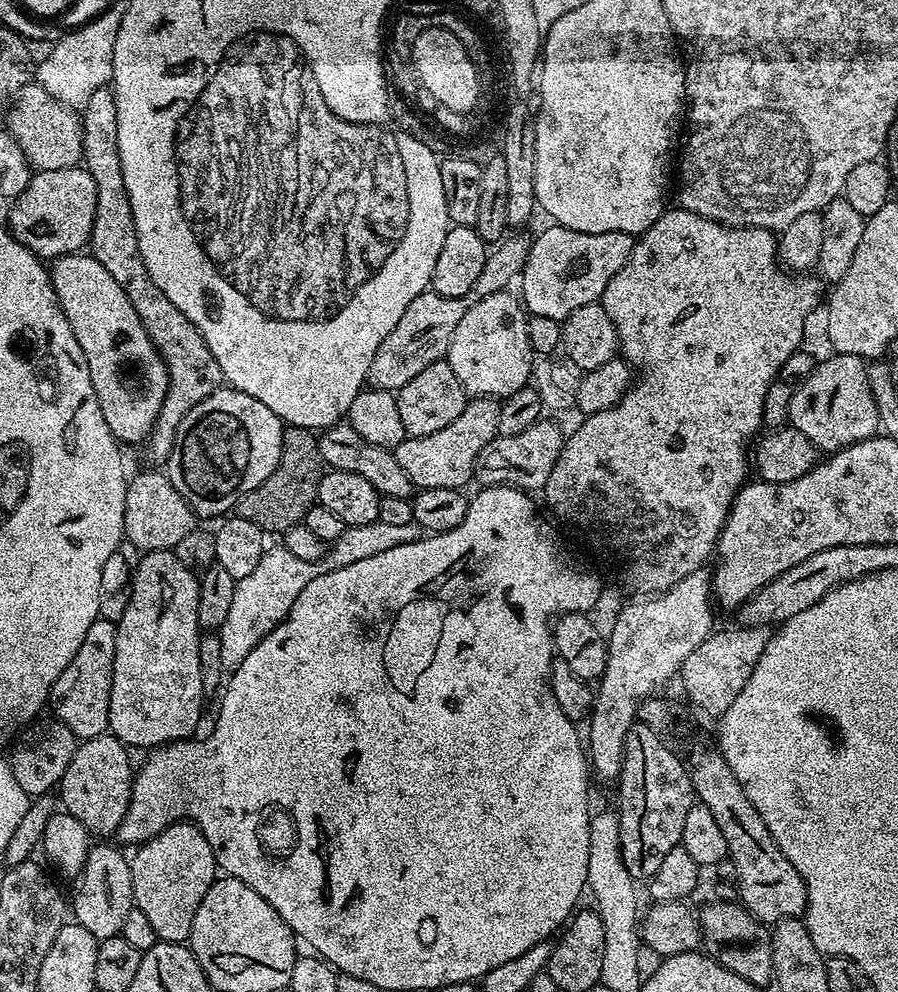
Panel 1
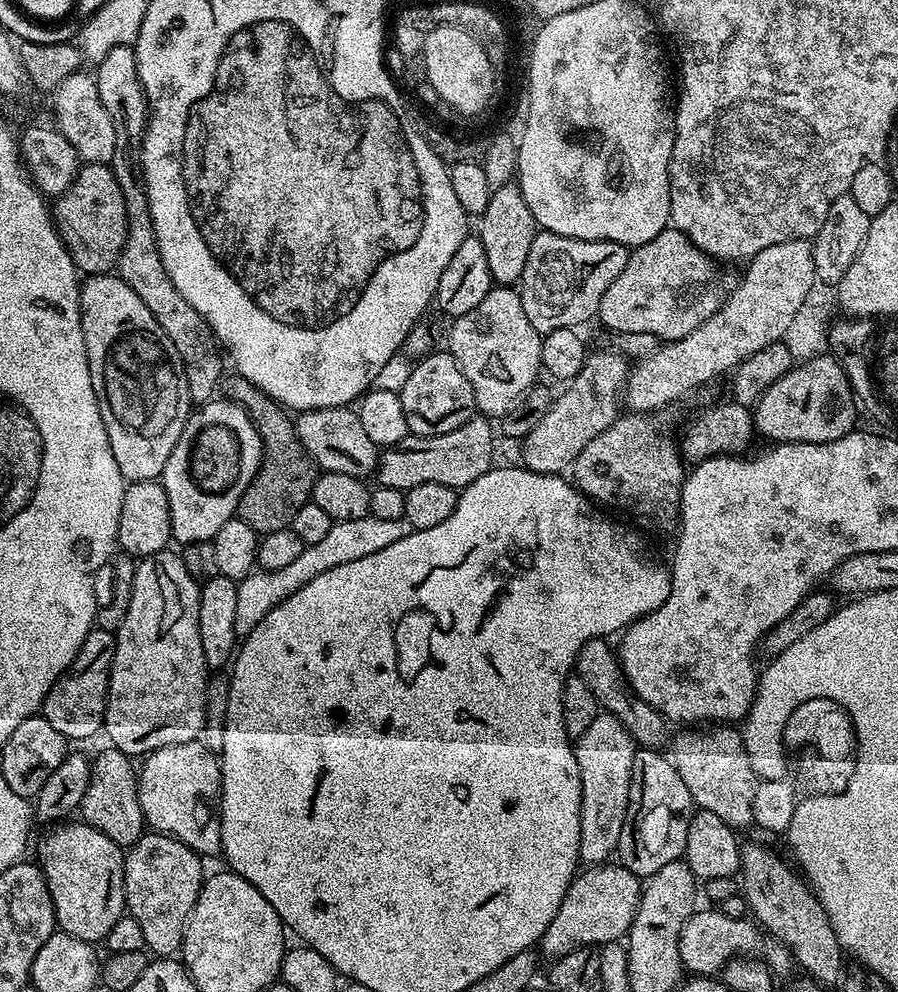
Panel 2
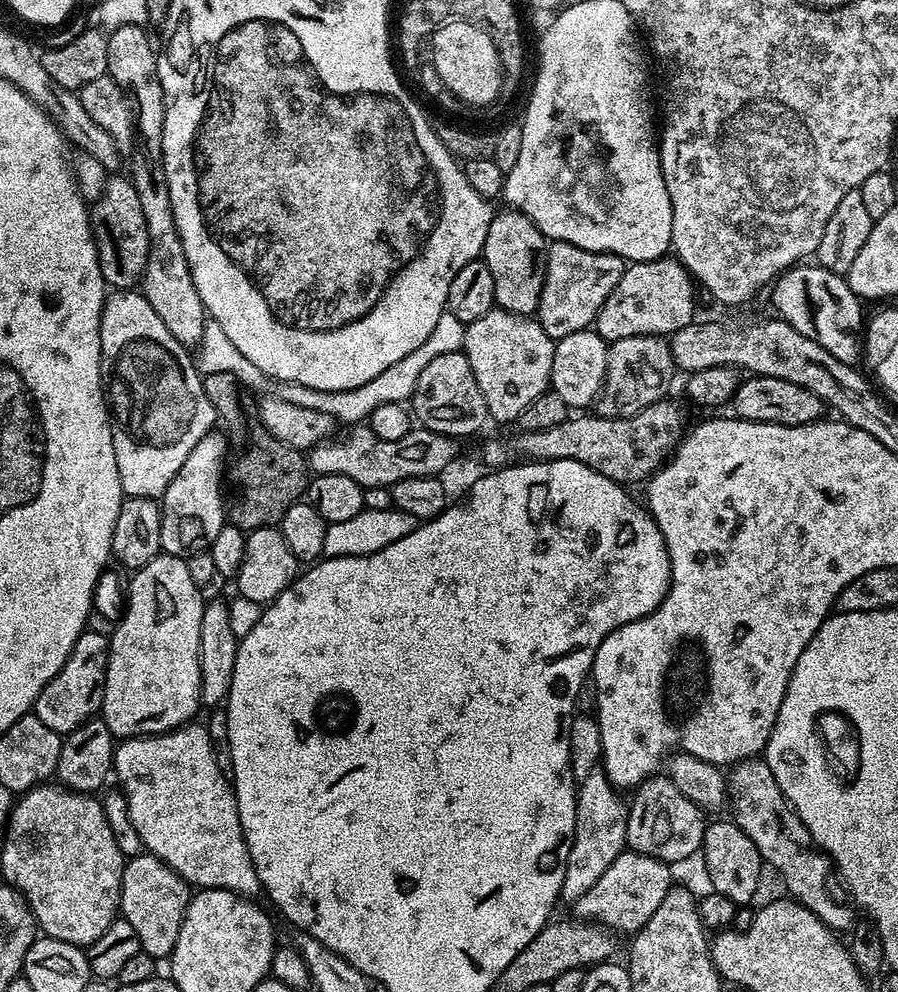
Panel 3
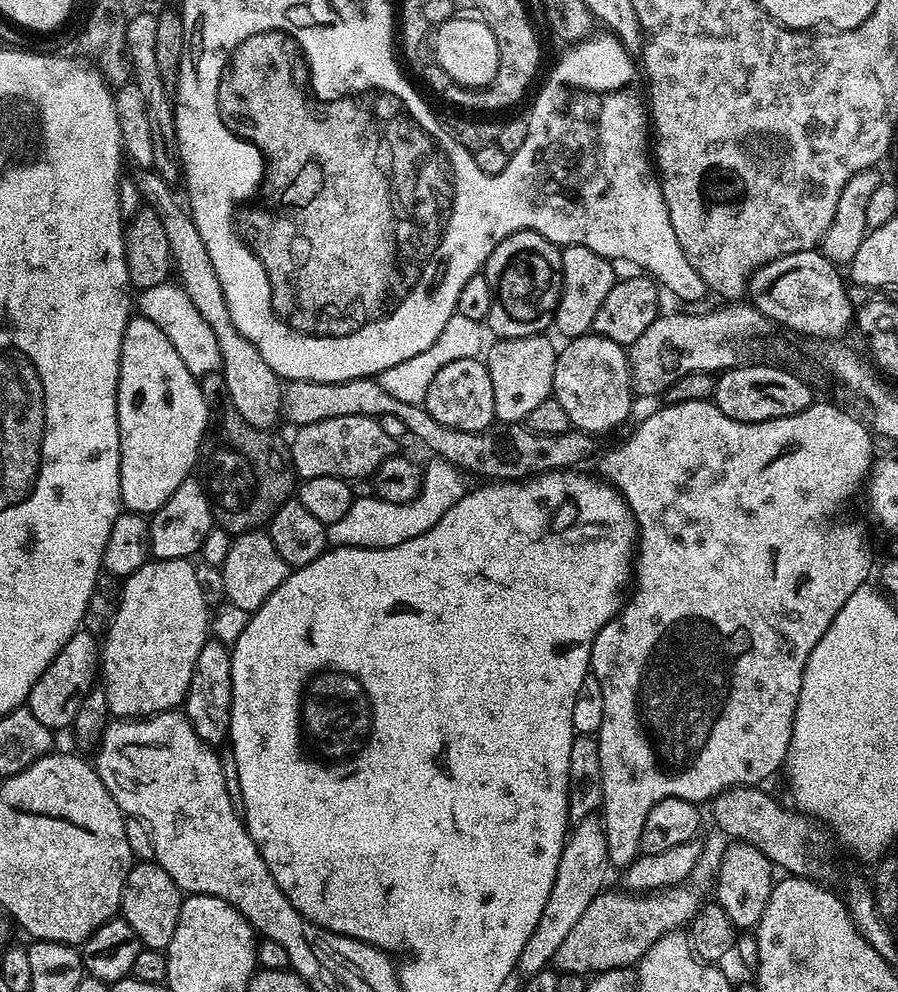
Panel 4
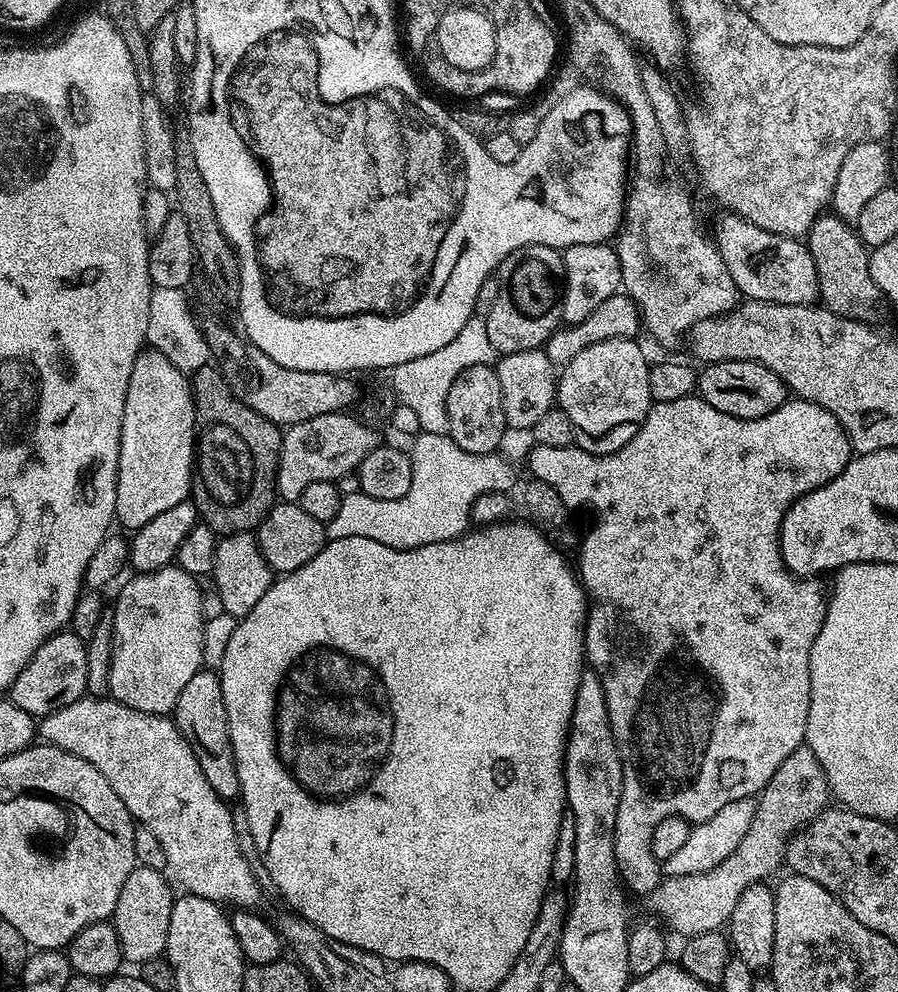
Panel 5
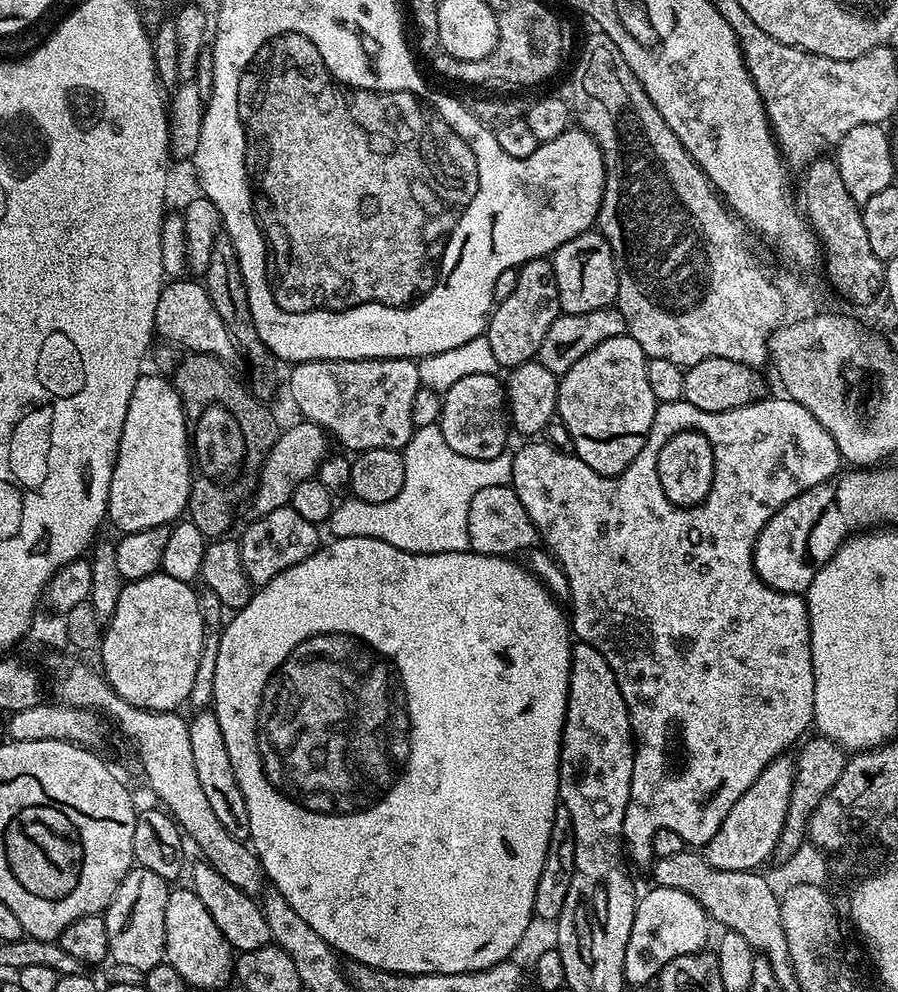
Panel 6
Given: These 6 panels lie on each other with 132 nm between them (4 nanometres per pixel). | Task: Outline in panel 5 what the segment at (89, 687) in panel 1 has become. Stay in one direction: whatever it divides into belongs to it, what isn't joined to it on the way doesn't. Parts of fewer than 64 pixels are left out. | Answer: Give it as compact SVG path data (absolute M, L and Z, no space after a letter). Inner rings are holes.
M70 630L55 632L47 642L38 646L36 653L26 662L26 666L14 678L10 689L10 699L14 706L26 710L26 714L43 718L56 712L62 706L81 699L87 693L85 641L78 639Z

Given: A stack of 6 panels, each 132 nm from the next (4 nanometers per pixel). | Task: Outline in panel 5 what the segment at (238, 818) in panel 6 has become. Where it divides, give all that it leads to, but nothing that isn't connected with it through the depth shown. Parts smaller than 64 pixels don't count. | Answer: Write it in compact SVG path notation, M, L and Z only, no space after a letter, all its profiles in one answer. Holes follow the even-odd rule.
M201 670L186 682L182 694L178 694L178 702L174 709L176 727L188 740L188 745L198 758L198 766L202 766L202 774L206 774L206 782L214 786L214 790L225 802L235 801L240 795L240 779L236 773L234 746L228 733L228 715L226 702L222 698L222 686L219 675L212 670Z

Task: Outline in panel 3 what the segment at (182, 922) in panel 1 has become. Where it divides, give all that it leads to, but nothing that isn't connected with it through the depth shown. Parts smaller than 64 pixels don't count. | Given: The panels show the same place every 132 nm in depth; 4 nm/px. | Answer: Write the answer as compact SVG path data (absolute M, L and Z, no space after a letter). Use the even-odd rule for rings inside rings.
M141 854L131 857L124 865L119 915L138 934L141 952L160 962L171 957L178 942L178 930L184 921L190 899L190 885L157 856Z

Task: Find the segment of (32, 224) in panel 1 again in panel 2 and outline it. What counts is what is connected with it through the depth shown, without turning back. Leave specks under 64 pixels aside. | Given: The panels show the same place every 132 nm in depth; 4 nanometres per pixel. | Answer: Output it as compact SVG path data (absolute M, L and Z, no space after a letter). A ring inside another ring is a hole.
M84 164L75 180L50 208L56 233L66 246L70 258L81 273L102 276L116 267L128 233L126 204L122 202L122 188L107 164Z

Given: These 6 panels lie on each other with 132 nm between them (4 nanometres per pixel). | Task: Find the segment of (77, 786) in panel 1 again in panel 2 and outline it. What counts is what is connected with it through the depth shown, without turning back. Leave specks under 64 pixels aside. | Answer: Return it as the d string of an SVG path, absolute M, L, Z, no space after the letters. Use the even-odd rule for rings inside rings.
M111 746L105 749L105 752L98 753L92 760L90 786L86 786L78 816L83 823L106 834L106 838L110 838L110 842L114 842L120 849L127 850L134 847L146 831L142 806L138 802L138 768L133 757Z

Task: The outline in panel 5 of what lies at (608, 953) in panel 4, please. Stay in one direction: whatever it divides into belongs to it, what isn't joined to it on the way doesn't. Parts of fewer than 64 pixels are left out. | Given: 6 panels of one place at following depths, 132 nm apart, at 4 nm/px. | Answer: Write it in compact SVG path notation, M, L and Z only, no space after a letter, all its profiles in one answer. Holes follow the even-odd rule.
M801 746L794 750L794 754L790 754L790 758L786 758L786 762L782 762L782 766L778 766L778 770L774 770L774 778L770 778L767 786L758 793L754 822L750 822L750 830L746 830L746 838L742 838L738 850L734 850L726 862L714 866L714 870L661 879L650 893L653 910L680 938L721 931L734 914L734 906L738 906L742 890L767 881L767 876L774 875L780 864L782 868L788 841L801 828L812 823L813 818L820 815L829 804L826 774L818 758L814 758L814 750Z

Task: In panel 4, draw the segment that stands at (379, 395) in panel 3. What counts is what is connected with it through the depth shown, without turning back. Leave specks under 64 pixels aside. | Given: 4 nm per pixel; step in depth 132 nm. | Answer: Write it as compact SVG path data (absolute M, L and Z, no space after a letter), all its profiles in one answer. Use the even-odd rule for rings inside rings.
M165 282L158 286L139 289L138 312L150 322L154 322L154 326L158 326L158 330L162 330L166 338L170 338L170 346L178 350L182 363L186 366L186 370L190 370L192 376L199 378L211 372L221 371L218 340L214 338L214 330L210 330L202 314L194 310L190 294L182 291L179 283ZM457 312L450 318L450 322L446 322L442 334L438 334L437 340L428 349L422 350L422 354L414 354L414 358L406 358L406 362L398 362L398 366L390 366L390 370L380 372L378 379L382 390L398 398L398 402L423 404L430 390L430 382L434 382L438 370L442 370L442 366L450 366L450 362L458 362L458 358L479 357L486 348L484 336L486 337L486 328L481 321L466 318Z

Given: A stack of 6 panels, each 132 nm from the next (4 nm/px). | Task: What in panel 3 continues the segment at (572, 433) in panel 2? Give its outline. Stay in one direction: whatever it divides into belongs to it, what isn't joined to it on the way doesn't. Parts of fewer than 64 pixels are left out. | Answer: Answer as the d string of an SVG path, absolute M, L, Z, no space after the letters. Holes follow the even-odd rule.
M631 336L611 341L608 346L606 378L595 401L594 412L606 418L626 418L638 414L646 406L665 399L672 372L677 371L672 361L669 341L662 336Z

